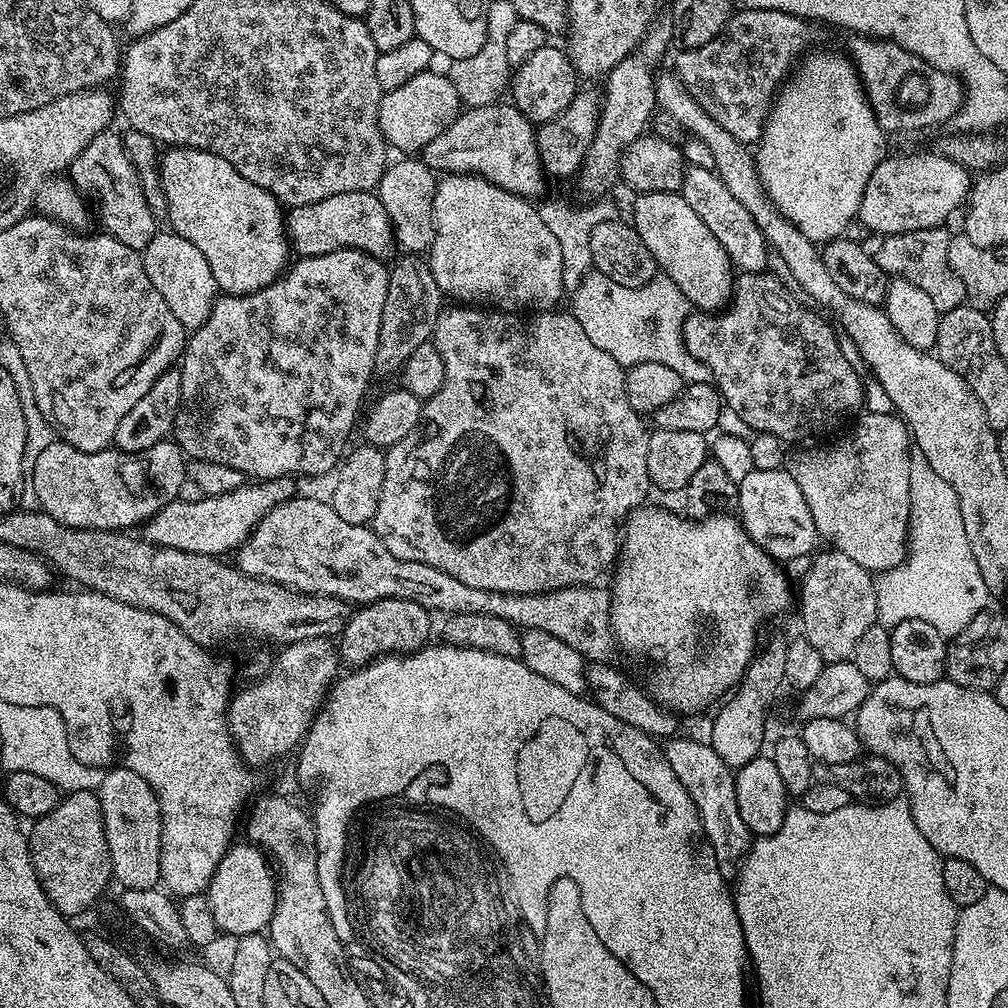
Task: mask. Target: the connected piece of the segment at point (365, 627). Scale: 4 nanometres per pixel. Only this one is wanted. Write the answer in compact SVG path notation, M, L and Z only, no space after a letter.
M382 598L373 604L357 607L344 629L338 633L338 655L349 669L355 670L365 668L366 665L382 656L416 652L429 643L428 635L432 632L432 620L434 620L433 613L418 606L418 602L410 602L406 598Z

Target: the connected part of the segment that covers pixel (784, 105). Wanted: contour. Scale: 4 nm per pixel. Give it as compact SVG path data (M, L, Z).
M843 51L840 52L816 53L813 58L805 62L800 75L798 75L796 79L792 81L789 79L787 83L779 89L779 92L774 98L776 105L774 105L773 108L771 105L770 111L766 116L764 127L761 129L758 143L755 145L757 148L754 148L756 169L760 175L762 186L770 198L770 202L794 227L798 230L802 230L802 234L806 234L806 238L810 238L818 246L823 245L829 240L839 240L847 233L844 231L847 230L848 223L850 223L851 220L855 221L857 219L860 211L860 203L862 202L862 194L870 182L870 174L874 174L874 170L884 161L884 157L889 155L890 152L887 142L884 141L884 139L886 139L886 133L884 129L880 127L878 118L870 106L868 95L864 92L864 84L860 81L860 76L856 72L856 66Z

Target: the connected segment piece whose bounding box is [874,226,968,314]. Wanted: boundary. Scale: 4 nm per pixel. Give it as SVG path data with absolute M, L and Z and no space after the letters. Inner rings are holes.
M947 227L915 228L909 232L883 237L879 243L874 248L878 266L882 266L889 277L914 282L914 286L926 290L930 302L934 302L940 313L959 308L968 300L968 291L962 284L962 278L958 278L954 266L950 266L950 232Z

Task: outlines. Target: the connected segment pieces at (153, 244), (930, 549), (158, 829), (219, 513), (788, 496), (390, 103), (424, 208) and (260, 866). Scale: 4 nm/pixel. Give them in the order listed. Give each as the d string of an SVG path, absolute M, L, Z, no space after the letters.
M171 230L157 231L142 253L144 269L154 282L154 290L162 294L166 306L170 306L170 314L182 322L186 330L195 330L210 318L212 307L218 299L218 289L214 282L214 274L210 274L210 262L206 262L206 254L194 246L194 242L186 242L186 238Z
M917 451L912 453L910 502L912 519L908 525L906 562L875 577L876 618L885 626L903 620L930 622L938 634L951 638L970 626L970 618L978 610L989 607L990 589L982 582L978 562L974 562L970 541L966 539L958 494L930 470L930 462Z
M112 766L104 773L98 795L115 883L120 883L124 890L157 887L162 870L162 818L156 791L142 774L134 774L134 770L123 766Z
M279 476L276 480L245 483L244 487L235 488L233 492L221 496L204 495L198 502L186 502L179 498L171 500L143 525L143 539L149 544L157 544L163 548L223 557L223 552L233 553L243 544L244 539L256 529L258 521L267 512L274 510L274 506L297 495L296 484L297 481L293 477Z
M753 469L737 483L737 498L738 518L748 536L774 560L785 562L813 553L820 535L798 482L790 477L787 469Z
M429 70L410 78L403 86L384 92L380 97L378 122L385 141L400 154L419 153L430 141L438 138L442 130L456 119L462 105L447 75Z
M396 158L387 165L380 179L378 195L382 206L386 208L386 214L392 223L392 233L396 236L396 243L408 254L424 254L432 247L432 239L436 233L432 222L432 207L434 206L434 194L438 183L438 176L433 169L429 168L420 158Z
M251 842L233 843L208 881L206 899L221 933L231 938L263 933L276 909L278 880L269 857Z

